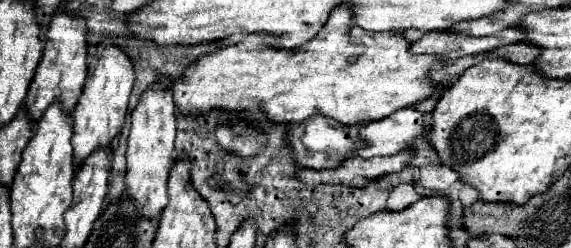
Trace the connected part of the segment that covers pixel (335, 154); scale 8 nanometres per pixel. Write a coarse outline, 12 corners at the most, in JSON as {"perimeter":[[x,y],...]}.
{"perimeter":[[312,115],[290,129],[298,165],[334,169],[364,147],[360,129]]}

